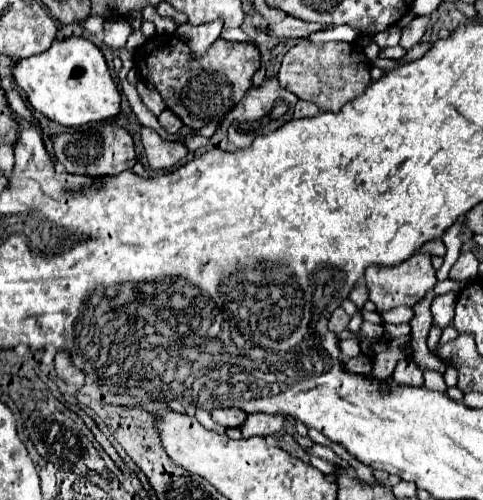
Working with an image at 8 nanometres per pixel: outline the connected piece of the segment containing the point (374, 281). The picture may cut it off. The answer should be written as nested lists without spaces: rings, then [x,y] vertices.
[[[417,252],[413,254],[413,258],[407,258],[405,262],[397,264],[397,266],[367,266],[365,270],[365,286],[369,290],[369,300],[377,306],[379,312],[383,310],[391,310],[395,306],[415,306],[433,286],[437,284],[435,278],[435,270],[431,266],[431,256]]]

